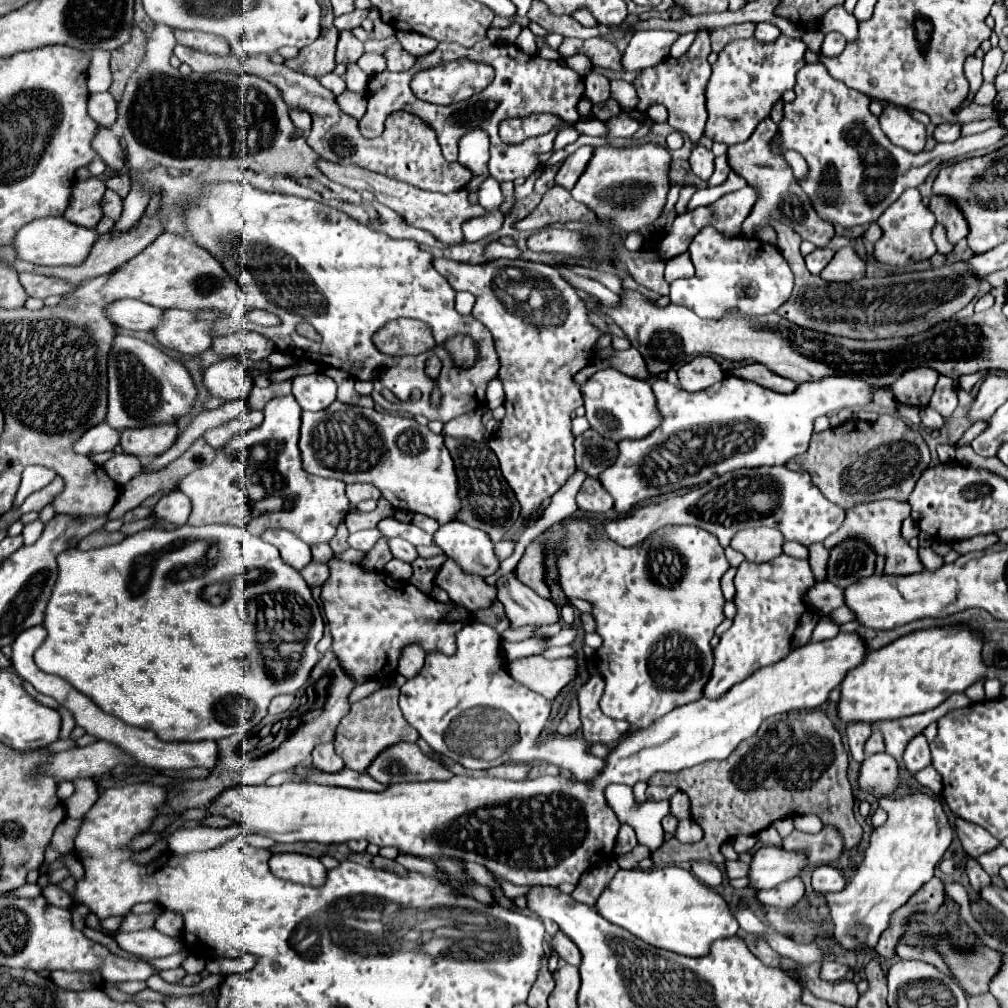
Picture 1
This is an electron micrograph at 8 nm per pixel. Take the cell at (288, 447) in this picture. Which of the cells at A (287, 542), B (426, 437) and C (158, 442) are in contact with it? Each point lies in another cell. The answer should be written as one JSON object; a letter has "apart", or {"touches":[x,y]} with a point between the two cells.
{"A":{"touches":[288,531]},"B":{"touches":[302,462]},"C":"apart"}

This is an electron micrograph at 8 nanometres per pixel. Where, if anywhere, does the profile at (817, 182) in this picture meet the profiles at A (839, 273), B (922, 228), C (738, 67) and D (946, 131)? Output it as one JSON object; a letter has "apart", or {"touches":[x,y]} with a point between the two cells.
{"A":"apart","B":{"touches":[894,201]},"C":{"touches":[796,74]},"D":{"touches":[949,142]}}

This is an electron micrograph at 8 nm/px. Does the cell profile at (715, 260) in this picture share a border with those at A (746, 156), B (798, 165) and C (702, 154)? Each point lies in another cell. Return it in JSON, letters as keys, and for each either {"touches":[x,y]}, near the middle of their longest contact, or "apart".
{"A":{"touches":[746,236]},"B":"apart","C":"apart"}

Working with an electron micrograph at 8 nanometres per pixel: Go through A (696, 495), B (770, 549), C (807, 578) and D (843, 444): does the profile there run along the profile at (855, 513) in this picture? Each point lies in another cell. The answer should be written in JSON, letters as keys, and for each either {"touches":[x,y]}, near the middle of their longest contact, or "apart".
{"A":{"touches":[839,529]},"B":"apart","C":"apart","D":{"touches":[877,500]}}

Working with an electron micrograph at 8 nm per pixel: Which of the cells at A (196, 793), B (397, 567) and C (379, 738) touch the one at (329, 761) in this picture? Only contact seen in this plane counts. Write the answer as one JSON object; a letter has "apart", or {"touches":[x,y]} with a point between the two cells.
{"A":{"touches":[316,745]},"B":"apart","C":{"touches":[338,754]}}

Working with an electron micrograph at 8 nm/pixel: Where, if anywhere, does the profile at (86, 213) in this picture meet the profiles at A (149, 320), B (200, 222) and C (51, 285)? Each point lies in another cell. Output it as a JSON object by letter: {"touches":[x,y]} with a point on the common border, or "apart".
{"A":"apart","B":"apart","C":"apart"}

